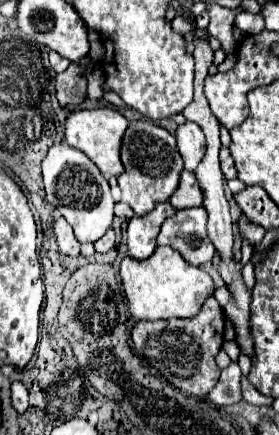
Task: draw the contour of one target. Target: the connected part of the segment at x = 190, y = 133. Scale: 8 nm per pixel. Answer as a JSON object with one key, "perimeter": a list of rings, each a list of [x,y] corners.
{"perimeter":[[[185,122],[177,128],[175,136],[179,154],[185,160],[185,170],[193,172],[199,166],[205,152],[205,134],[195,122]]]}

